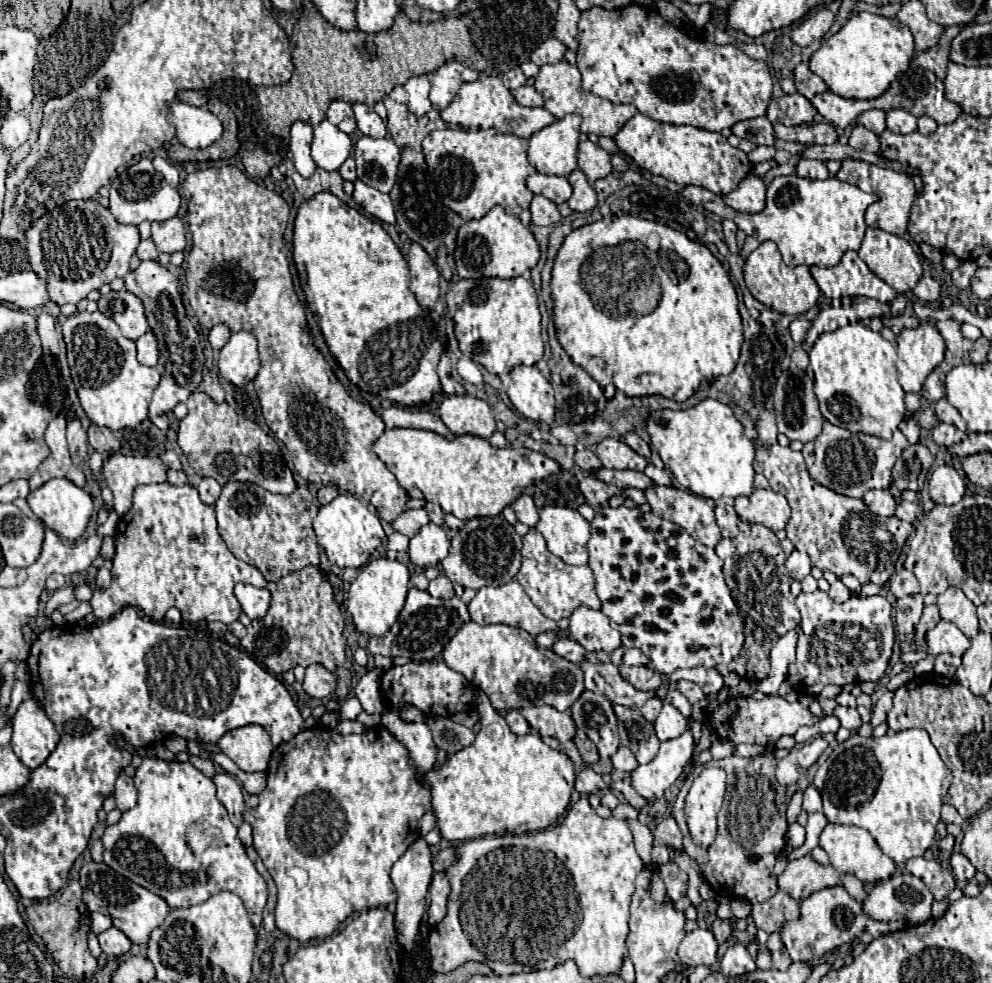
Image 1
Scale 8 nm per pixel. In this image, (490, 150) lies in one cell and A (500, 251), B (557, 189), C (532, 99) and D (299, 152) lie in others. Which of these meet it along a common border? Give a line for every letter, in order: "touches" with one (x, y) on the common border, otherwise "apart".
A: touches (490, 210)
B: touches (526, 183)
C: apart
D: apart

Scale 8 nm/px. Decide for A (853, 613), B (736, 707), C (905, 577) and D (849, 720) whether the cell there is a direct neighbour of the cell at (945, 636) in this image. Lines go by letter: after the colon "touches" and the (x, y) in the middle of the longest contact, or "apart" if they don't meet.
A: apart
B: apart
C: apart
D: apart

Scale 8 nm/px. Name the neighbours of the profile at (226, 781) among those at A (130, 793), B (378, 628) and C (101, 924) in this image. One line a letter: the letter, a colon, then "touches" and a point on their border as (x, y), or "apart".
A: apart
B: apart
C: apart

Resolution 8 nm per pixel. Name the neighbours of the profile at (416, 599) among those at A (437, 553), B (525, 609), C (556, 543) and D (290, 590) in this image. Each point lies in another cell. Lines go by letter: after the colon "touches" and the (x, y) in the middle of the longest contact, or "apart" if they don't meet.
A: apart
B: touches (468, 611)
C: apart
D: apart

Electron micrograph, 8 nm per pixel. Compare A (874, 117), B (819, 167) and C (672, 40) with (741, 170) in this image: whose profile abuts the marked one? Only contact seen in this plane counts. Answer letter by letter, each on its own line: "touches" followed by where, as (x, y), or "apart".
A: apart
B: apart
C: touches (677, 124)

